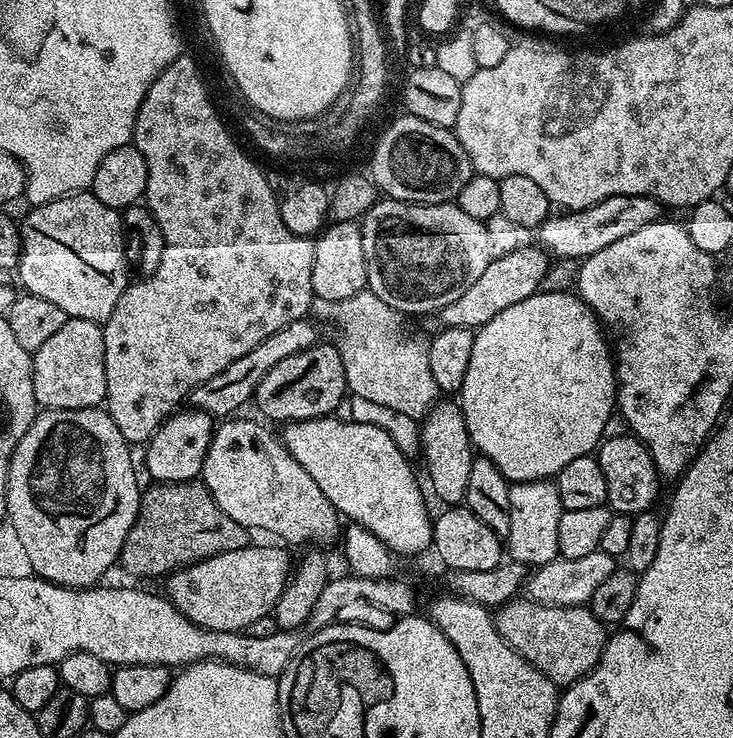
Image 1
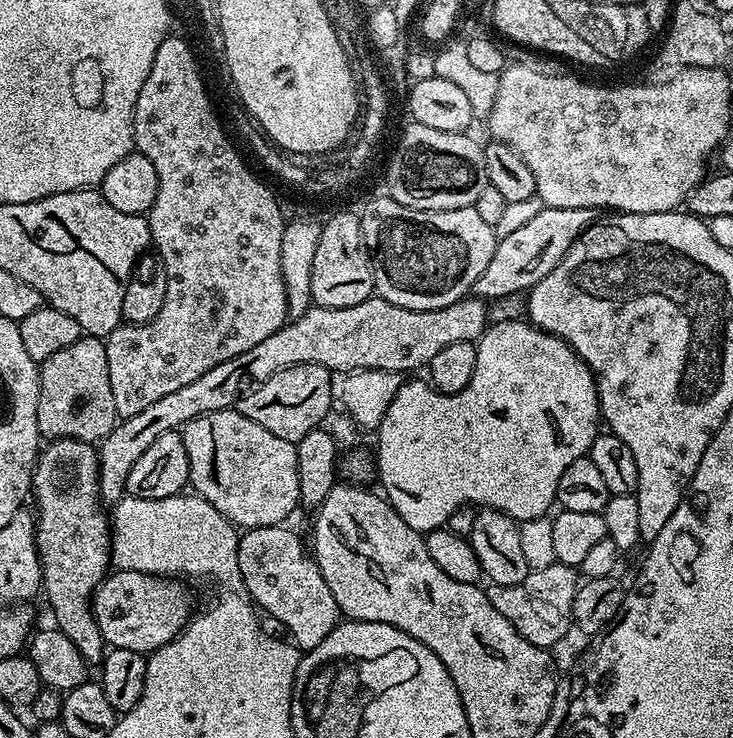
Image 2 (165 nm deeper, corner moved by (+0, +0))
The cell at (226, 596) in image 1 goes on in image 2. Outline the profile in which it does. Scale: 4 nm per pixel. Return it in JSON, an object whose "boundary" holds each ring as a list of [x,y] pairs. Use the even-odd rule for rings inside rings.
{"boundary":[[[112,570],[92,596],[92,613],[105,645],[151,654],[179,636],[194,615],[192,592],[185,581],[134,570]]]}

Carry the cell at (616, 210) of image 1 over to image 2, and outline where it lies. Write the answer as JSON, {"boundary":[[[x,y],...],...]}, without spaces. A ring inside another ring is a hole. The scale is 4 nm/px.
{"boundary":[[[545,206],[537,216],[530,218],[530,222],[526,222],[526,226],[514,230],[514,234],[506,234],[497,239],[494,258],[490,258],[486,270],[478,274],[478,282],[474,282],[472,292],[485,302],[500,300],[515,292],[527,293],[538,282],[542,282],[542,278],[546,278],[546,274],[550,274],[558,262],[562,262],[572,243],[591,226],[597,216],[597,209],[594,208]]]}

